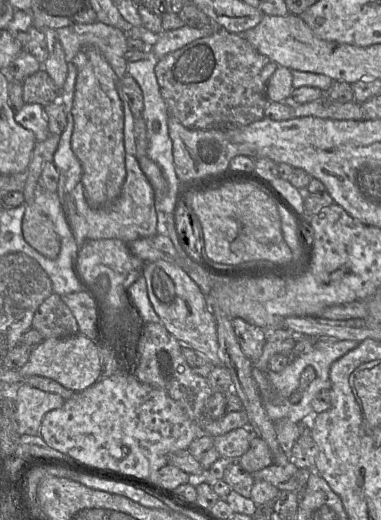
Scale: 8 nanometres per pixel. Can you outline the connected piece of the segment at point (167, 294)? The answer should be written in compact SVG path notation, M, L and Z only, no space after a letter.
M163 260L144 262L142 275L149 300L167 331L182 345L189 345L201 353L213 366L222 366L217 324L200 287L180 267Z

